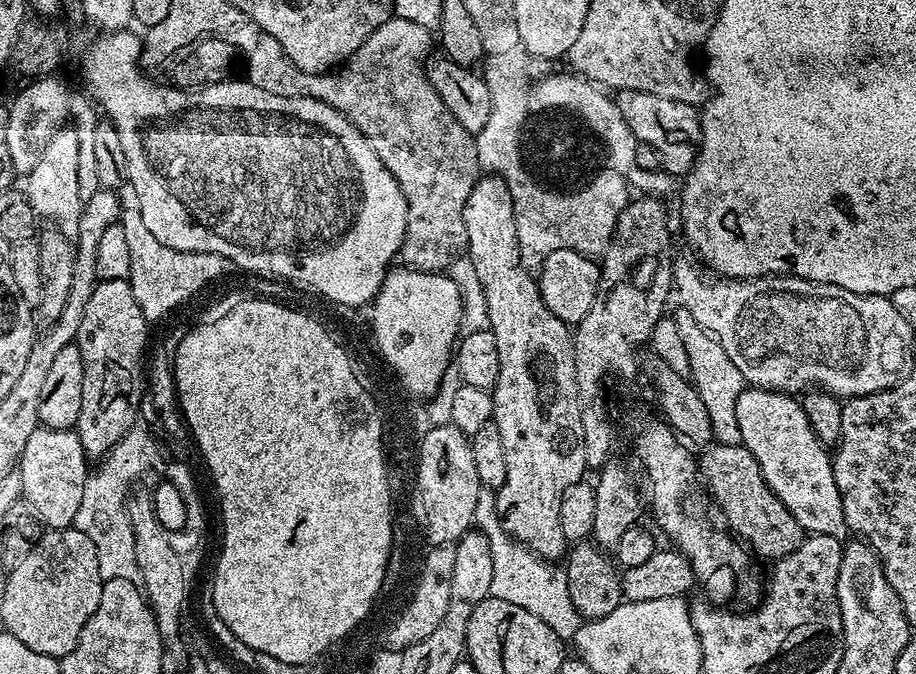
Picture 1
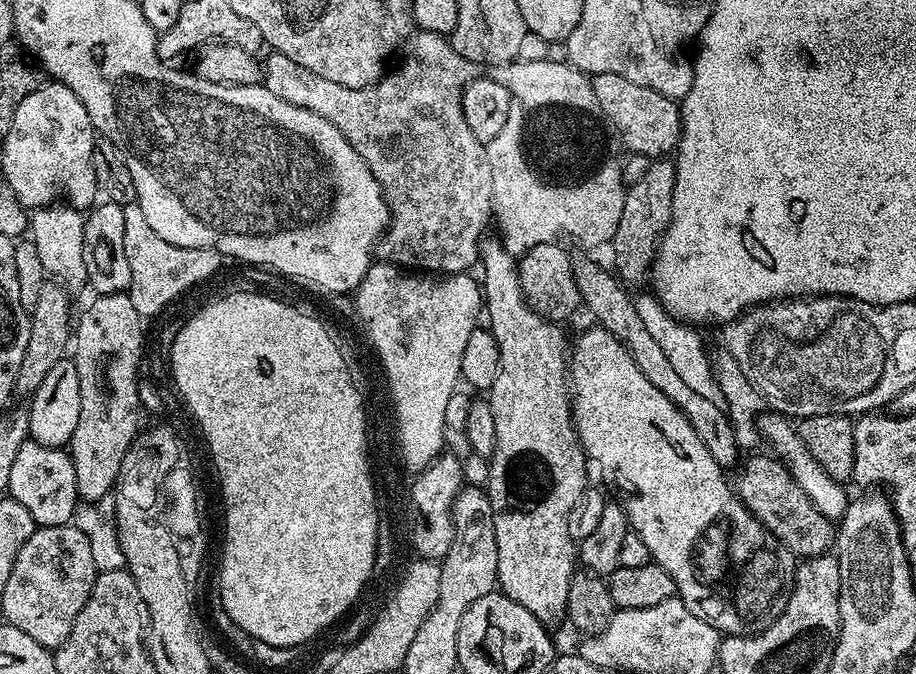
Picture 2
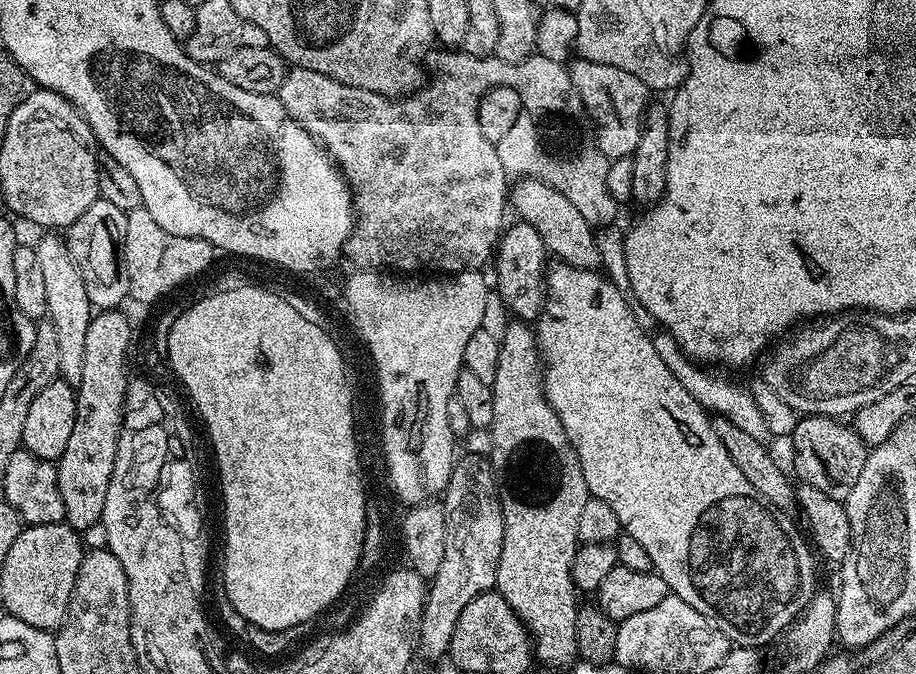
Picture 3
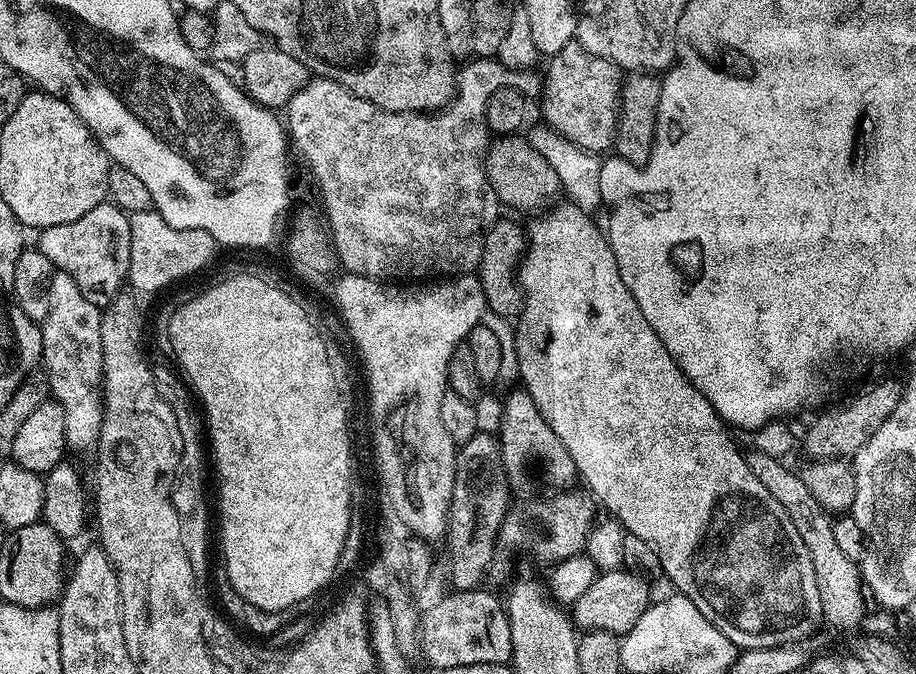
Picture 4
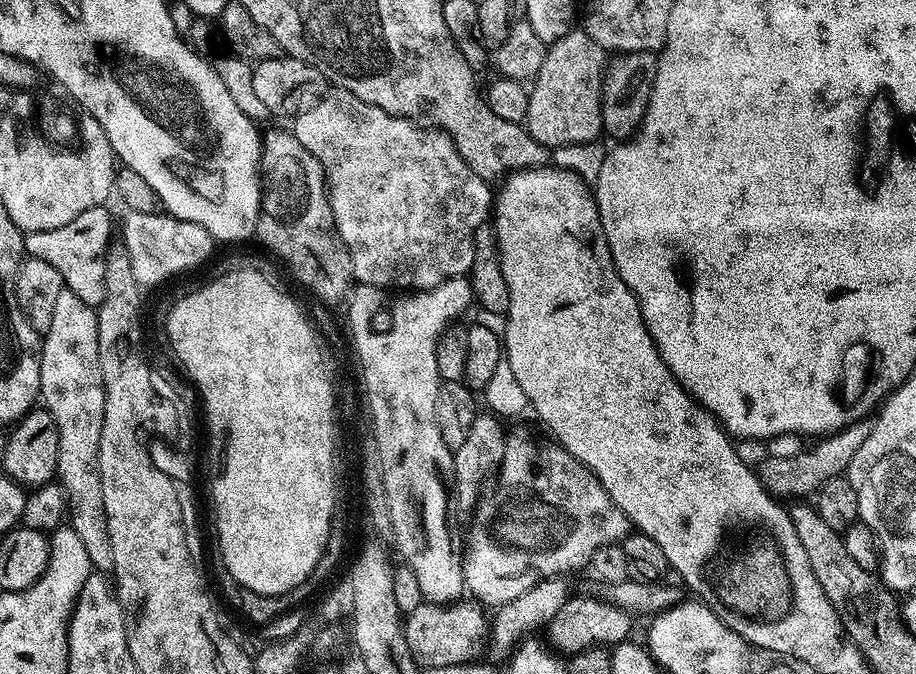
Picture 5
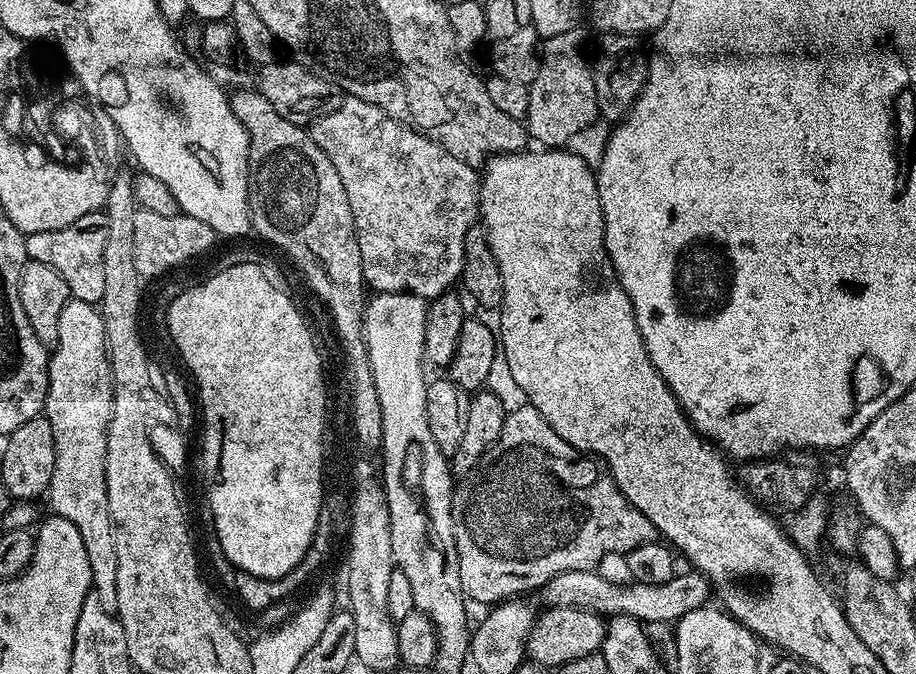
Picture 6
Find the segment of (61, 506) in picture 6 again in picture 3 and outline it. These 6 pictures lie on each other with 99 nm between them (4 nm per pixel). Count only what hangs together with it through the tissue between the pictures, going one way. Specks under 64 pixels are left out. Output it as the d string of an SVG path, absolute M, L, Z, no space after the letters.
M44 234L40 241L35 241L34 247L46 285L47 319L58 333L60 376L75 386L82 378L82 353L86 350L86 330L90 330L94 309L86 294L86 282L82 282L82 270L78 270L65 237Z

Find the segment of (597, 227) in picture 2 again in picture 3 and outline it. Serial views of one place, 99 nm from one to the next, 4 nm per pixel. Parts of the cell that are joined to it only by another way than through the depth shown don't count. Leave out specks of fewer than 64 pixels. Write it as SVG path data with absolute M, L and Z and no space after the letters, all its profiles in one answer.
M528 120L514 122L514 127L495 146L498 150L498 162L502 162L505 173L516 178L535 178L552 184L570 200L573 209L580 212L588 224L603 226L617 219L616 200L608 189L610 161L605 156L586 158L576 164L556 164L548 160L548 156L543 156L540 148L536 148L536 132L532 132L532 124L528 124Z

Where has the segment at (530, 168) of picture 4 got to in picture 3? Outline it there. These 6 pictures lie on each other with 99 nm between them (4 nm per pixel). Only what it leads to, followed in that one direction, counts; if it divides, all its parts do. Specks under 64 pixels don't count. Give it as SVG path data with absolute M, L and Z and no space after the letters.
M535 178L517 179L510 188L510 208L520 215L517 217L523 223L534 226L534 230L542 234L542 242L557 261L589 270L601 267L593 225L588 224L580 212L573 210L570 200L552 184Z

